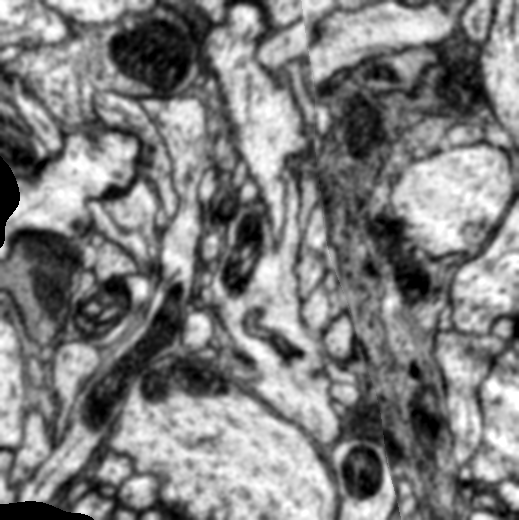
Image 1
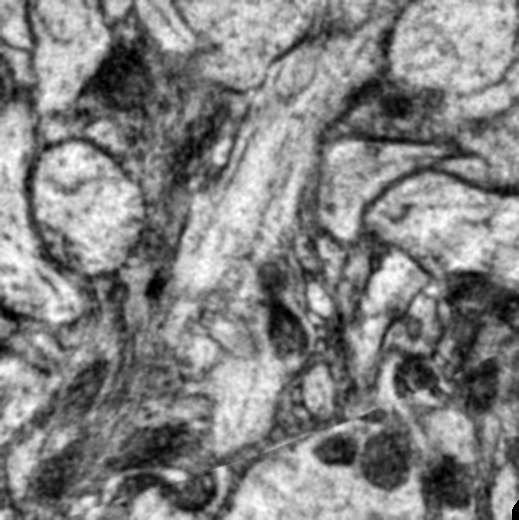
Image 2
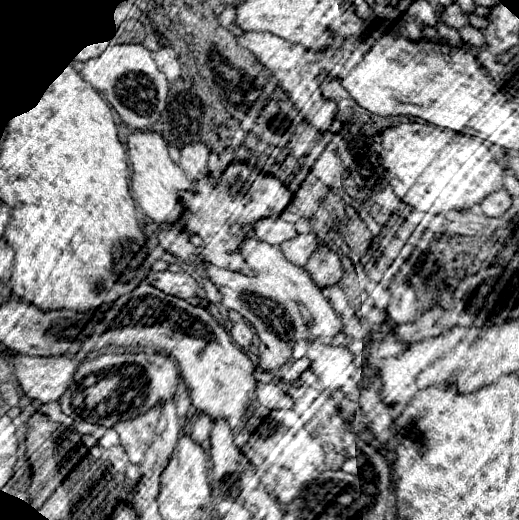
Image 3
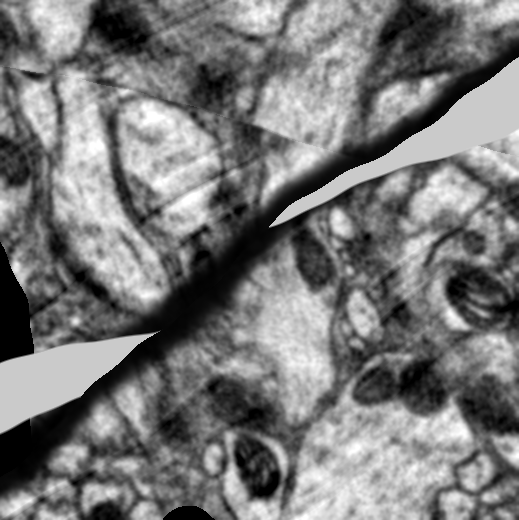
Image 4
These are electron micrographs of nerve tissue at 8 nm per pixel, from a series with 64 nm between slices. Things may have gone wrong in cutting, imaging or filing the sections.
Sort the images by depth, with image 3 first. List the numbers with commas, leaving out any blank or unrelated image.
3, 1, 4, 2

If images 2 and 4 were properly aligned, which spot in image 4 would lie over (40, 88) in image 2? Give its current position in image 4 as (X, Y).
(42, 36)

